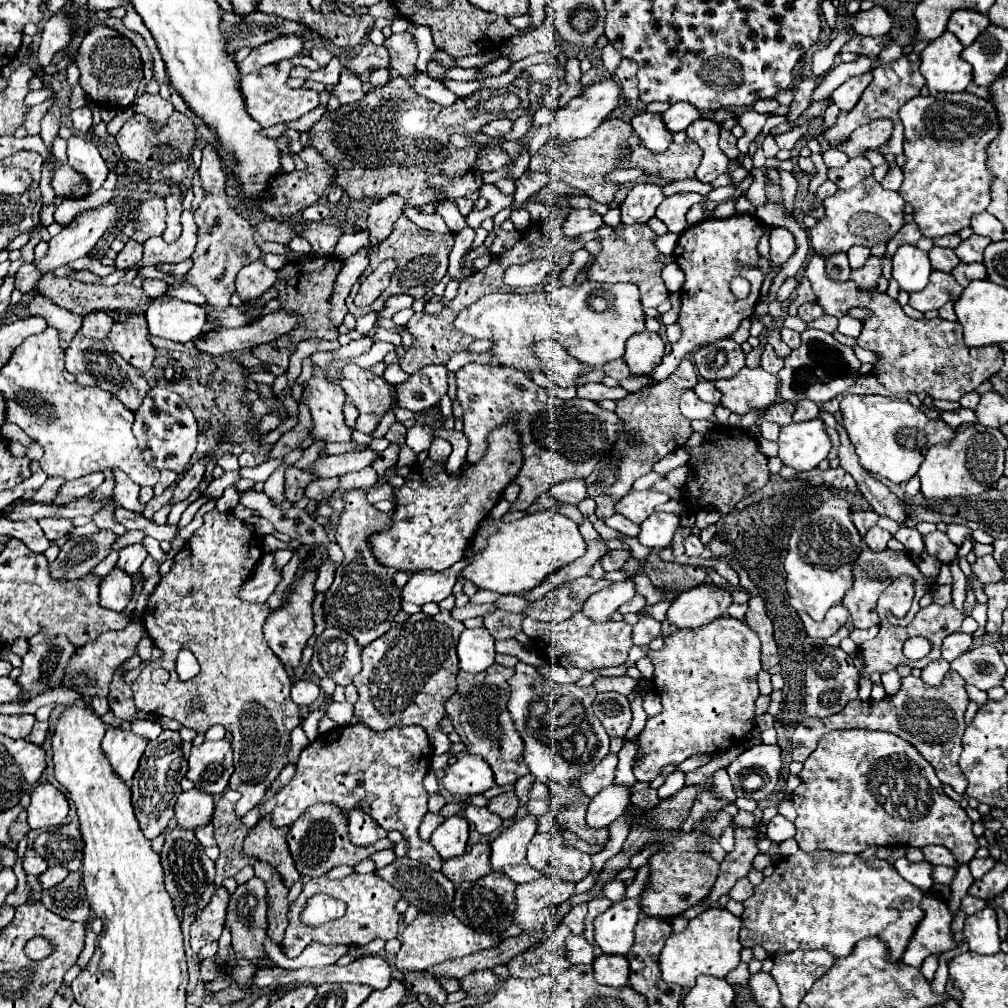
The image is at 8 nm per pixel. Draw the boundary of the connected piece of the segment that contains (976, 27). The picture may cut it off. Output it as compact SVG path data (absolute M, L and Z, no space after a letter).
M956 10L950 20L948 20L948 26L946 30L952 32L962 46L970 46L976 36L990 24L988 16L986 14L980 14L980 12L972 12L972 10Z

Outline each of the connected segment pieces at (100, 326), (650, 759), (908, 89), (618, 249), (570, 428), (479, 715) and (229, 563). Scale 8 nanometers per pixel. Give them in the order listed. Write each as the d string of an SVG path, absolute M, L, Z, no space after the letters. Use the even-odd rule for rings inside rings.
M106 312L86 314L82 320L82 328L76 332L70 348L66 350L66 370L76 376L76 384L80 386L96 386L110 394L114 394L130 412L136 412L152 390L150 384L136 372L136 368L128 366L124 358L112 352L112 344L108 344L108 332L112 328L112 318Z
M720 616L706 626L688 630L672 628L664 638L662 650L646 654L654 664L652 684L662 698L662 712L646 720L638 736L638 752L634 756L634 776L638 782L652 782L662 766L682 764L696 754L718 754L744 742L746 734L754 728L754 702L758 698L756 674L760 672L760 640L756 632L744 622L730 616Z
M908 54L908 56L902 56L900 60L894 60L890 64L884 64L884 66L878 66L872 74L874 74L874 80L870 82L870 86L864 90L860 102L846 114L840 114L836 124L826 130L826 140L832 144L832 146L838 146L840 142L844 142L848 138L850 132L854 132L856 128L864 126L864 124L870 124L872 120L876 118L890 118L892 124L894 124L894 130L892 130L892 136L878 148L880 154L900 154L902 152L902 142L904 142L904 136L902 136L902 122L900 122L900 116L898 116L898 110L908 102L912 100L912 96L918 96L922 86L924 86L924 78L918 70L920 66L920 58L916 54Z
M632 224L632 226L618 226L608 228L602 226L598 230L602 252L596 258L596 262L588 268L586 278L594 282L630 282L636 284L640 290L640 302L642 306L656 308L666 300L666 286L662 280L662 264L658 262L660 252L654 246L656 234L648 228L648 224Z
M466 364L456 372L456 384L458 400L464 408L464 434L470 440L468 462L480 460L486 452L488 432L504 424L512 412L518 412L524 464L514 480L520 486L520 496L510 506L510 512L526 510L540 494L548 492L548 488L558 482L588 476L588 472L608 454L622 430L614 412L602 410L592 400L560 400L548 396L548 392L534 384L526 372L518 372L510 366Z
M492 664L488 670L480 674L468 674L468 672L458 672L458 690L456 694L444 704L446 708L446 718L452 722L454 732L460 736L462 744L470 754L482 756L492 772L494 780L498 786L504 786L508 782L516 782L520 776L528 774L528 766L524 764L522 750L524 744L512 728L512 720L508 716L508 680L512 678L514 668L506 668L500 664Z
M210 510L208 518L204 518L204 524L192 534L190 548L192 548L192 556L176 562L170 568L170 572L162 576L162 580L150 594L144 612L144 624L150 638L164 652L164 656L158 662L148 664L140 672L140 676L132 684L132 692L138 710L154 716L166 716L178 720L180 724L196 730L198 734L206 732L214 724L226 726L226 730L232 734L232 748L236 752L236 764L228 788L238 790L242 794L242 798L234 804L234 814L242 818L246 812L250 812L254 806L260 804L268 786L278 778L282 768L288 764L290 732L300 724L300 714L298 714L298 706L290 698L290 678L282 662L276 660L276 654L270 650L262 634L264 620L272 610L266 604L250 604L236 598L240 586L250 576L250 570L260 560L262 550L258 538L252 534L248 524L238 520L232 512L218 514ZM184 646L196 656L200 664L200 672L188 682L182 682L174 670L176 656ZM154 668L166 668L170 672L170 680L166 684L154 684L150 680L150 672ZM196 698L202 700L202 706L194 710L192 700Z

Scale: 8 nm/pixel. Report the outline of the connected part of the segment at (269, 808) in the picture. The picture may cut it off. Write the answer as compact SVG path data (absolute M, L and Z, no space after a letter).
M364 724L340 726L332 732L320 734L308 744L298 762L294 778L282 786L272 798L260 806L260 818L270 816L272 826L292 826L300 814L312 804L328 802L342 812L352 808L366 810L384 830L402 832L408 858L428 864L432 870L440 870L444 860L418 836L418 826L428 812L428 792L422 786L422 778L432 762L432 744L428 734L420 726L402 726L384 732L368 732Z

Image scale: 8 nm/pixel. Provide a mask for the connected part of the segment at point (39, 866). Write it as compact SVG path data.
M30 854L30 856L26 856L24 862L22 862L22 866L24 866L24 872L26 872L26 874L34 874L34 876L40 876L40 874L48 868L46 860L40 858L38 854Z

